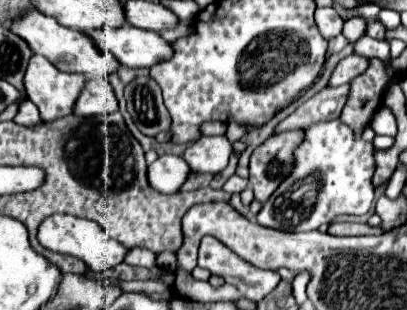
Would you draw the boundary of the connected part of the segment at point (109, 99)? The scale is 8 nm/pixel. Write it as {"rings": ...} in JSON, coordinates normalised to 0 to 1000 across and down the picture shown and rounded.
{"rings":[[[221,252],[182,342],[187,374],[251,374],[275,368],[285,355],[290,323],[260,252]]]}

